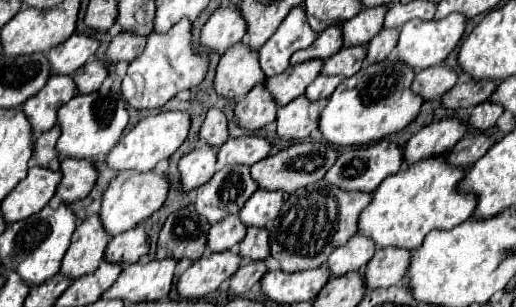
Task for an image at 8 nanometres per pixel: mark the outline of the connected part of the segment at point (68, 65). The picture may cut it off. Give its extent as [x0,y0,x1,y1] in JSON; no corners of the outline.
[47,34,99,74]

